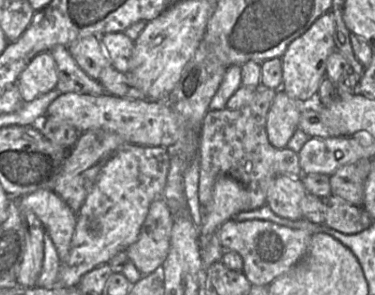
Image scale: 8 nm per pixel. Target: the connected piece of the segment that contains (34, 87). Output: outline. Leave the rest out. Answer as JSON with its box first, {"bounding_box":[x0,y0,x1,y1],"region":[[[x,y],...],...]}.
{"bounding_box":[16,51,57,102],"region":[[[49,51],[34,56],[16,82],[21,96],[29,102],[57,87],[56,62]]]}

